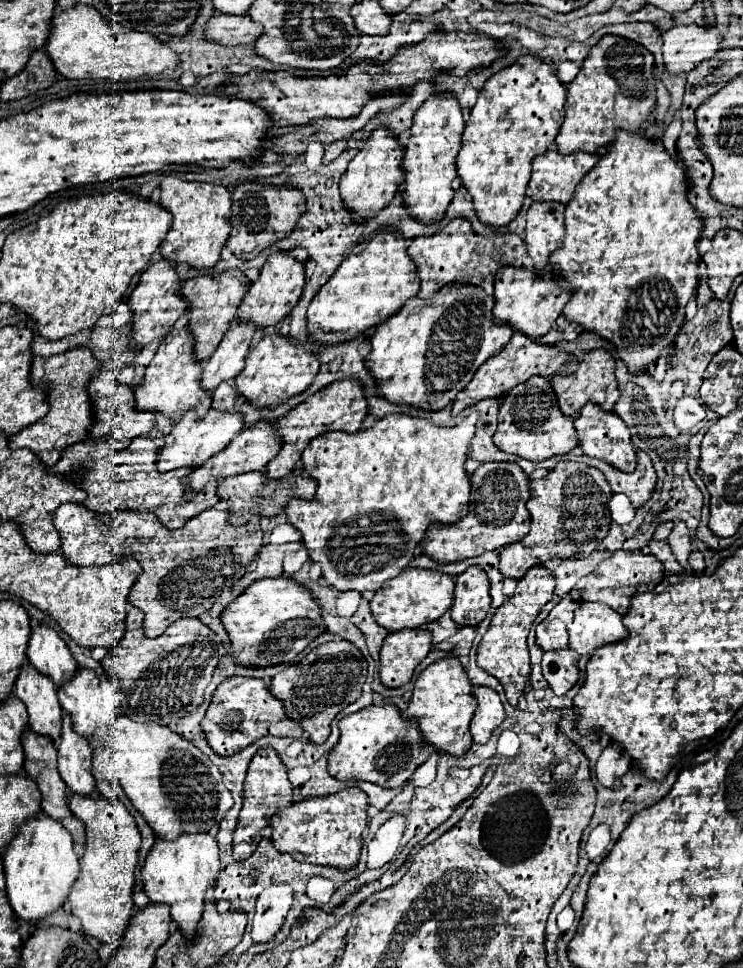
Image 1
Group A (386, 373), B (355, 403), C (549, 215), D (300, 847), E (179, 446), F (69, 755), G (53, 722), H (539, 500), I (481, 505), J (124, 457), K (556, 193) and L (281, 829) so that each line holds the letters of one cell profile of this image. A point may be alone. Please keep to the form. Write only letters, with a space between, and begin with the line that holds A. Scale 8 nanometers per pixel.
A
B
C
D L
E
F
G
H
I
J
K

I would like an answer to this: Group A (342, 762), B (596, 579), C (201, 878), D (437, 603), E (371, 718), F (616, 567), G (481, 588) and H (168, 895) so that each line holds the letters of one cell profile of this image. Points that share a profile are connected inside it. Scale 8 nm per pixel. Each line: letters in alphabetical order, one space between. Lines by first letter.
A E
B F
C H
D
G

